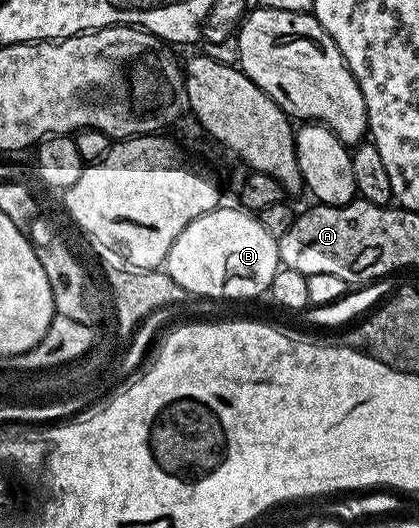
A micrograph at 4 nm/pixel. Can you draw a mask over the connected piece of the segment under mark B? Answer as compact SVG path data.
M221 204L198 216L198 220L190 220L190 224L182 228L182 233L170 246L164 265L164 270L176 284L185 289L188 296L197 294L200 298L256 298L259 294L267 295L271 291L274 276L280 269L280 244L277 238L270 236L270 232L262 228L255 213L236 204Z

